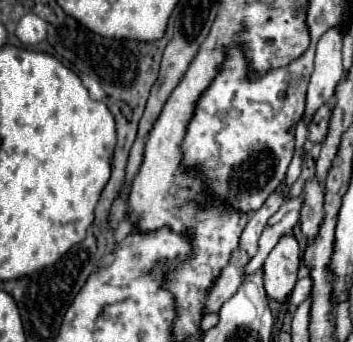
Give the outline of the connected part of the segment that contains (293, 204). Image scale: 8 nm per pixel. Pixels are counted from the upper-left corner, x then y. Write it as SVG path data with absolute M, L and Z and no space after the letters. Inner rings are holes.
M301 196L283 202L283 206L275 212L275 216L269 218L269 222L267 222L267 226L265 226L261 238L259 238L259 252L255 254L255 258L249 260L249 264L245 268L245 274L251 274L251 272L255 272L257 268L263 266L265 258L275 248L275 244L285 234L293 232L295 224L299 222L299 216L301 216Z

